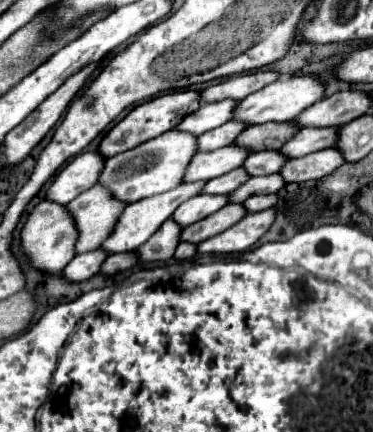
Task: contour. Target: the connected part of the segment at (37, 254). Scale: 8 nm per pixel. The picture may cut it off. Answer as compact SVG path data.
M54 201L38 203L22 229L22 247L30 257L30 263L48 273L62 271L64 265L74 259L74 241L78 241L78 229L74 229L74 221L70 221L66 205L58 205Z

